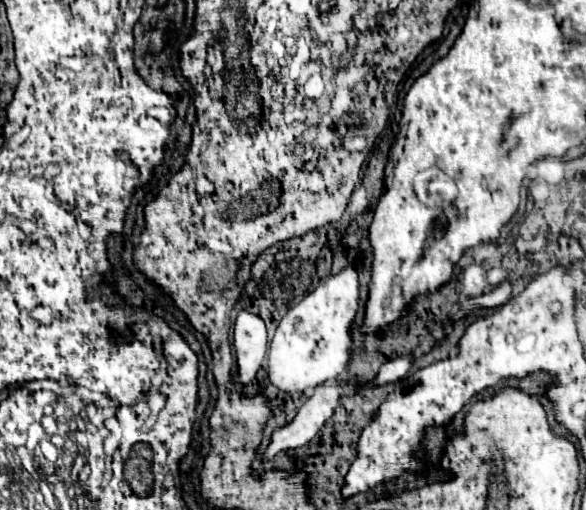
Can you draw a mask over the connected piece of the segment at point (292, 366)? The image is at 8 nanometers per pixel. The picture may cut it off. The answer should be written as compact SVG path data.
M354 267L320 283L280 321L268 353L268 379L280 391L296 393L314 387L314 381L336 379L350 361L350 323L358 311L358 273Z

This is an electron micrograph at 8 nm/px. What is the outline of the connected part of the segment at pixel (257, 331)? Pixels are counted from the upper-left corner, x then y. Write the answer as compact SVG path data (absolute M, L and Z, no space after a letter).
M240 311L234 323L234 351L240 385L246 385L256 377L256 371L266 355L266 345L264 321L250 311Z

